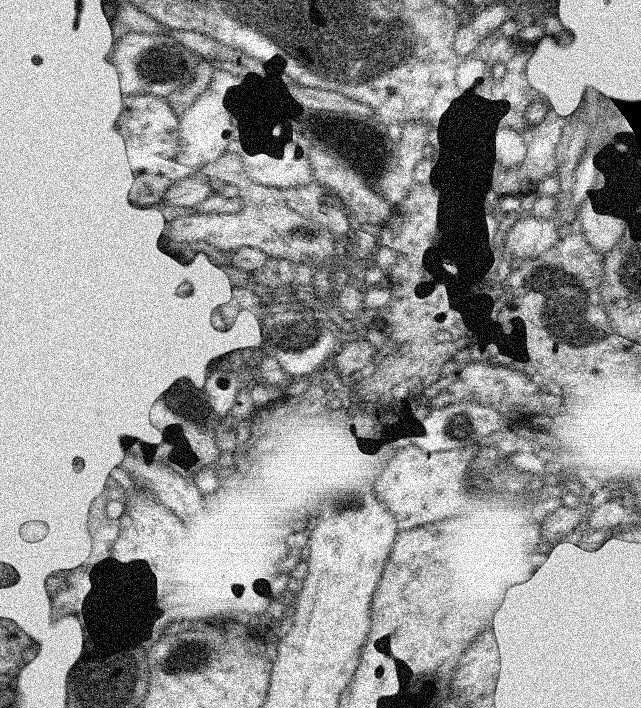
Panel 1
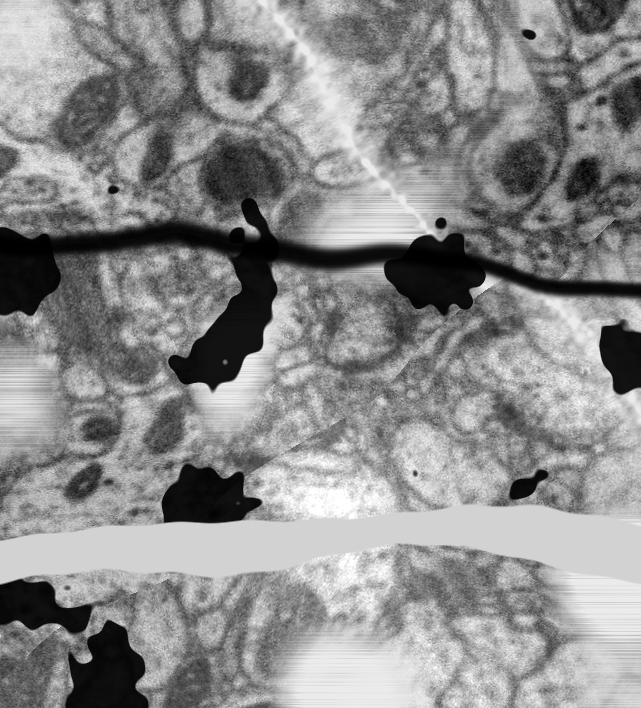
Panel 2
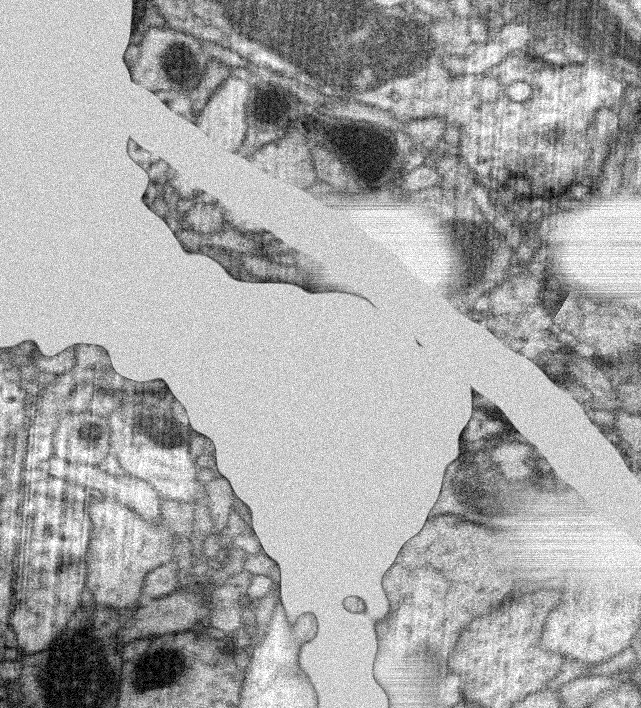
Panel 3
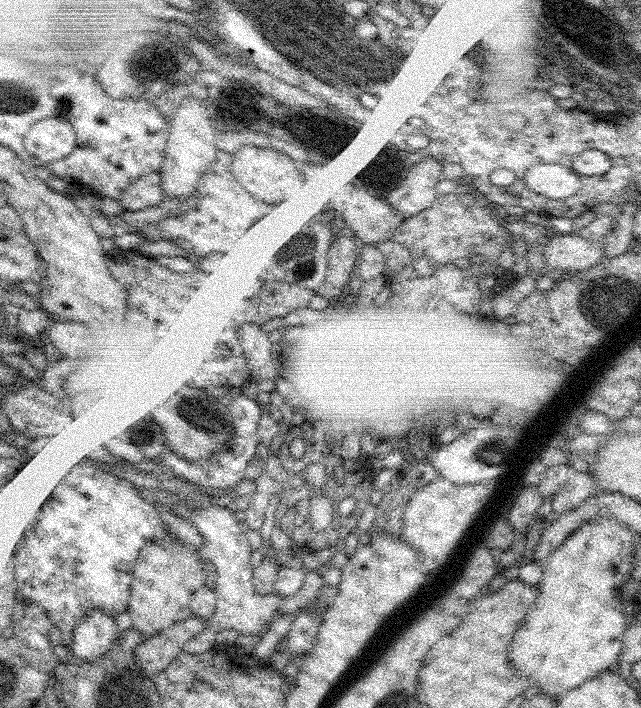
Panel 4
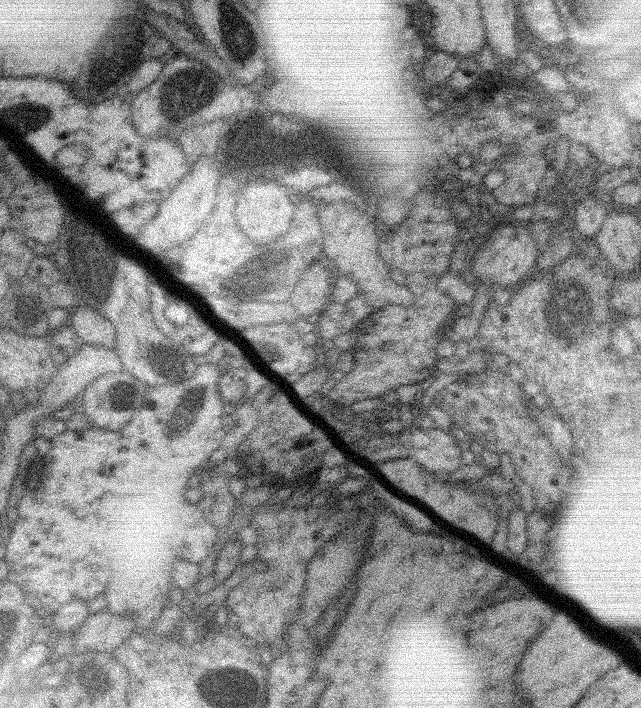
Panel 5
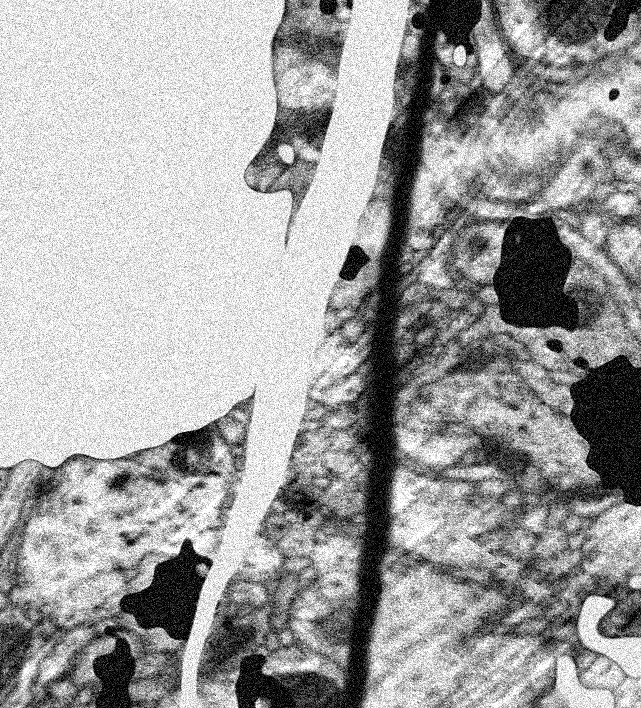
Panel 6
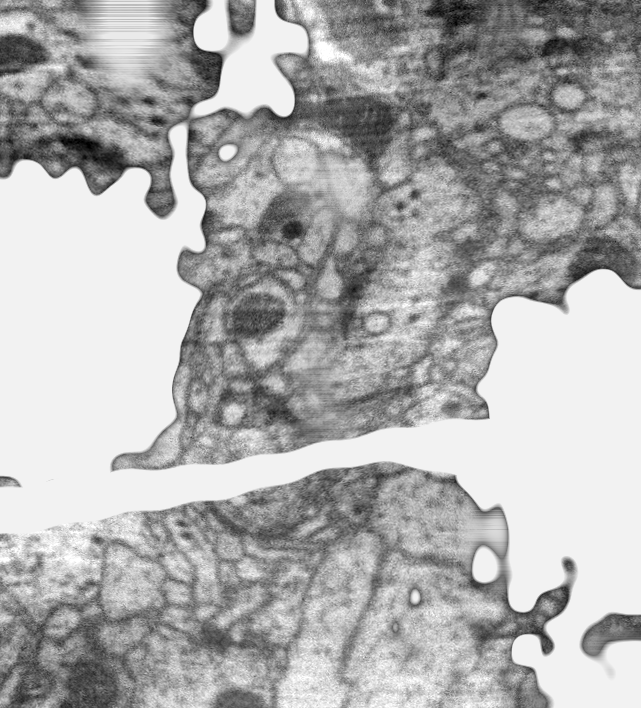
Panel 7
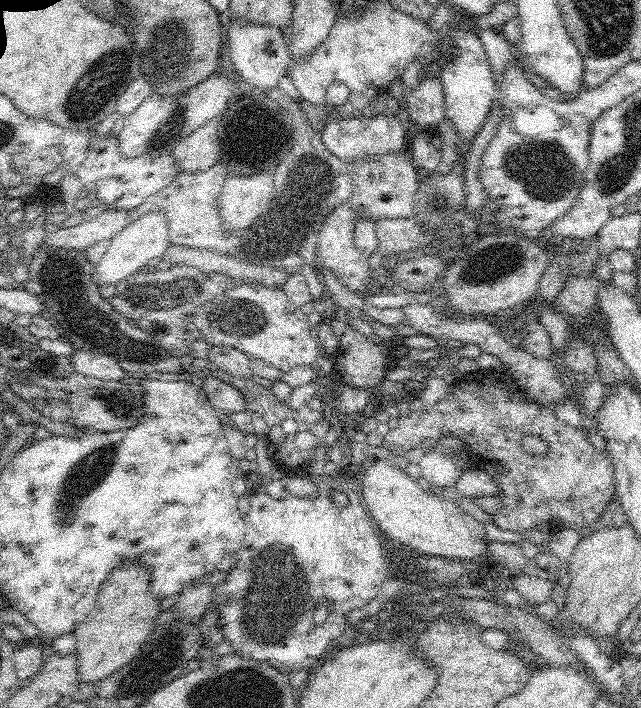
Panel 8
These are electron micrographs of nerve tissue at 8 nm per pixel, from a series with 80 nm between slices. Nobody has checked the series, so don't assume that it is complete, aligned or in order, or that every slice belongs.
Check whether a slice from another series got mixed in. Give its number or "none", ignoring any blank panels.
none

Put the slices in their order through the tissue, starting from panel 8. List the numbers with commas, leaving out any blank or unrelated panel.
8, 2, 6, 5, 7, 4, 1, 3

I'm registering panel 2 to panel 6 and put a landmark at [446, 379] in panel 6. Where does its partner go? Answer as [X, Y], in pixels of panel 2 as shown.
[472, 337]

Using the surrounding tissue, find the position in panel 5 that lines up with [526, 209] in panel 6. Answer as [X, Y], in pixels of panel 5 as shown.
[527, 213]

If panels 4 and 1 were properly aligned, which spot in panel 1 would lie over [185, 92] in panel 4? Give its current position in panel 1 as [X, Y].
[201, 99]

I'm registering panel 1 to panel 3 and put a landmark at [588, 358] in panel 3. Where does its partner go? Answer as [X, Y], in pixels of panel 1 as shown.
[561, 399]

